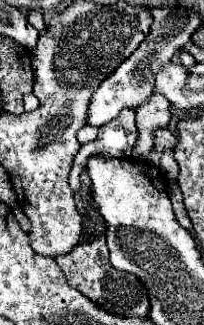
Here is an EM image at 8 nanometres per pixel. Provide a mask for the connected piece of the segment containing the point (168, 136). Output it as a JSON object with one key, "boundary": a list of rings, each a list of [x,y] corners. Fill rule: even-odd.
{"boundary":[[[158,129],[156,135],[154,135],[154,145],[156,145],[156,151],[162,153],[164,149],[172,149],[176,145],[176,137],[170,129]]]}

